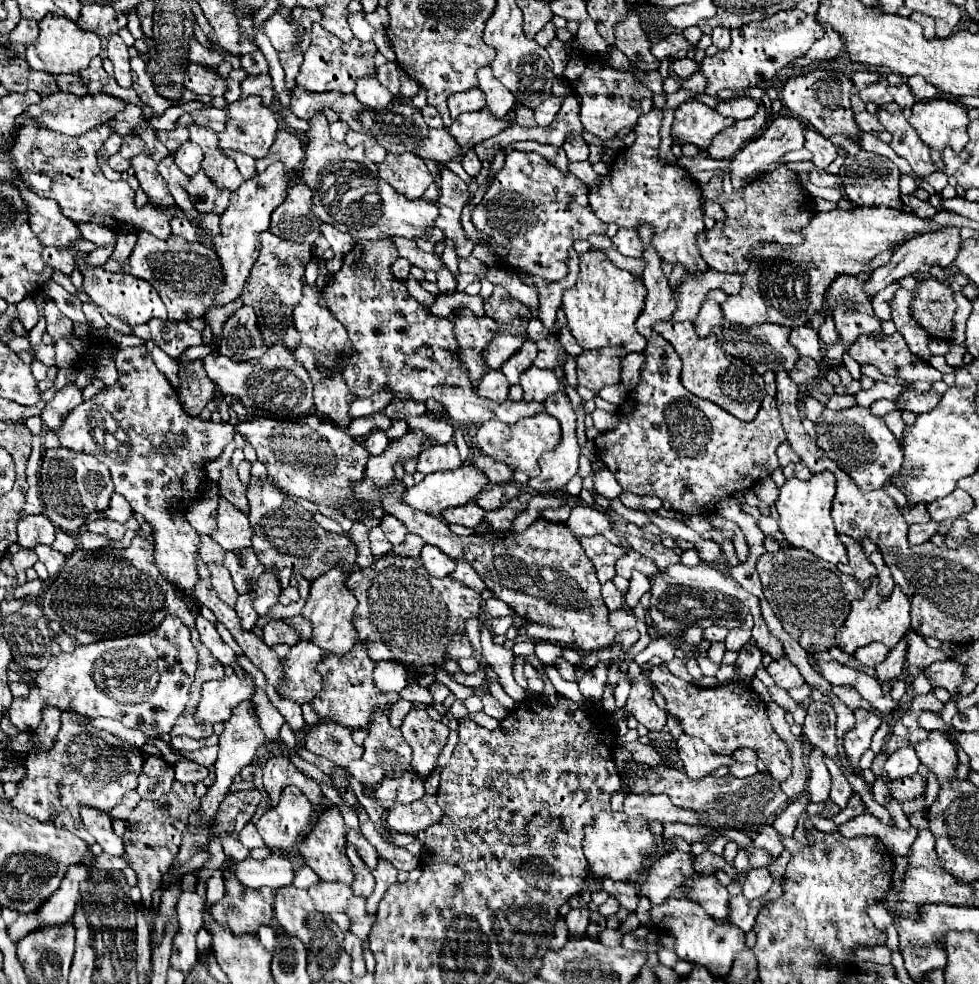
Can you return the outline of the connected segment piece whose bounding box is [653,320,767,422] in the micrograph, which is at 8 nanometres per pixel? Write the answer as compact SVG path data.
M669 320L669 322L657 322L653 328L661 336L665 336L673 344L675 352L681 356L681 362L683 362L681 382L691 394L715 402L717 406L721 406L723 410L727 410L739 420L749 422L755 418L759 404L767 394L761 374L757 374L743 360L725 354L725 350L721 350L721 342L713 334L709 334L707 338L699 338L693 322L671 322Z

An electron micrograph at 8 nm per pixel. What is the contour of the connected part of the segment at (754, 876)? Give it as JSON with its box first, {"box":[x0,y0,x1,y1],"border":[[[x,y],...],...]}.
{"box":[743,868,773,900],"border":[[[751,868],[747,874],[745,874],[745,882],[743,882],[743,894],[745,898],[753,900],[753,898],[759,898],[763,894],[767,894],[767,890],[771,888],[773,884],[773,876],[767,868]]]}

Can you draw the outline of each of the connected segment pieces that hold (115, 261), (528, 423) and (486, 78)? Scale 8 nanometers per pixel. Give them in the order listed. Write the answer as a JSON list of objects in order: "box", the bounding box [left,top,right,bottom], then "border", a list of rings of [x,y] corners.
[{"box":[105,234,137,272],"border":[[[119,234],[117,236],[117,246],[113,250],[113,254],[109,256],[109,260],[105,262],[105,270],[109,272],[117,272],[117,270],[123,270],[123,264],[129,260],[131,252],[133,252],[133,246],[137,242],[137,236],[135,234]]]},{"box":[475,414,561,478],"border":[[[537,414],[533,418],[521,418],[515,424],[503,424],[503,422],[497,422],[497,420],[489,420],[489,422],[479,426],[475,440],[477,440],[477,448],[485,456],[489,456],[493,460],[499,460],[499,462],[505,462],[513,470],[521,470],[529,478],[533,478],[541,472],[541,466],[539,466],[541,454],[551,452],[559,446],[561,426],[549,414]]]},{"box":[477,66,515,116],"border":[[[483,66],[477,70],[477,78],[479,78],[479,88],[485,92],[487,96],[487,106],[489,110],[493,110],[495,116],[507,116],[507,112],[513,108],[515,96],[501,86],[501,82],[497,82],[497,78],[493,76],[491,66]]]}]

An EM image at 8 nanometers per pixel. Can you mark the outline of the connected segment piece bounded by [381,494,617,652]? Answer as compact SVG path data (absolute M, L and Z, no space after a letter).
M395 494L381 498L381 504L385 512L397 516L409 532L419 534L427 544L439 548L453 560L467 560L493 596L503 600L515 614L531 622L571 628L575 632L575 650L591 652L615 644L617 632L609 626L609 612L601 598L601 584L597 582L593 564L565 522L539 518L523 536L515 536L513 532L457 536L449 530L445 520L409 510L409 506L405 506Z

